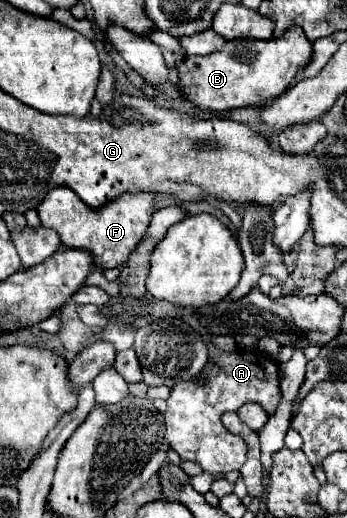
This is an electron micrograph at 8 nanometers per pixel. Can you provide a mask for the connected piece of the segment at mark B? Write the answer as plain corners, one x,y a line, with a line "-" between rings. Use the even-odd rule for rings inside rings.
289,27
277,39
233,39
221,51
203,57
183,57
177,63
179,91
203,111
231,111
239,107
261,107
287,91
295,73
309,63
313,55
311,41
303,29

